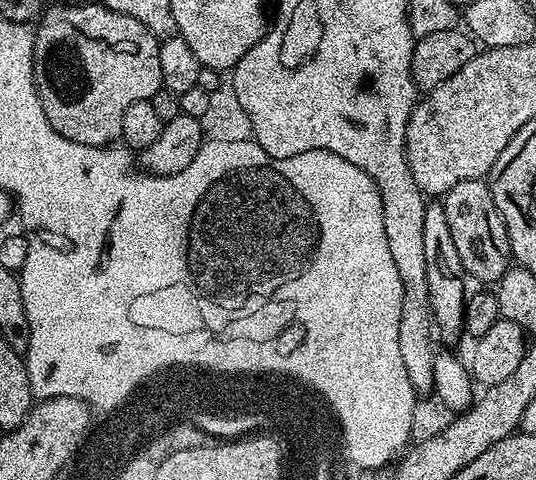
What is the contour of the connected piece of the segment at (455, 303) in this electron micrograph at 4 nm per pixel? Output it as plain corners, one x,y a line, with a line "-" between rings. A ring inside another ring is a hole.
438,200
427,203
424,214
424,256
427,265
428,294
431,304
431,316
436,327
437,337
443,338
443,343
452,344
458,337
463,337
462,321
464,308
468,297
466,290
466,273
453,243
449,231
447,216
444,213
442,202
-
466,281
466,282
465,282

